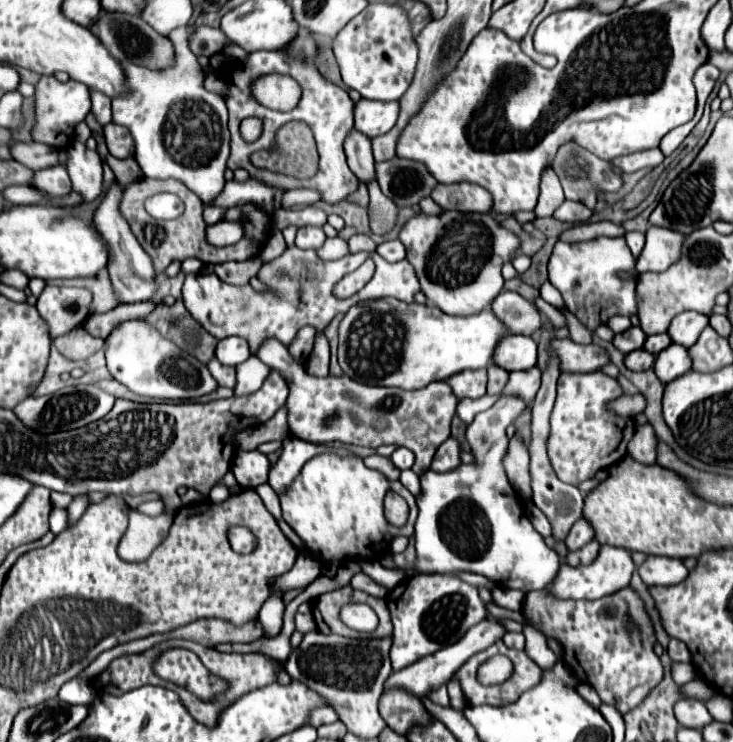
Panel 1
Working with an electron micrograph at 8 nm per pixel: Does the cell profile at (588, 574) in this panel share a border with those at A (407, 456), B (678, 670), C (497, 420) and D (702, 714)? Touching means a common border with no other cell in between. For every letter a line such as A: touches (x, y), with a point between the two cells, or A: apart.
A: apart
B: apart
C: touches (556, 574)
D: apart

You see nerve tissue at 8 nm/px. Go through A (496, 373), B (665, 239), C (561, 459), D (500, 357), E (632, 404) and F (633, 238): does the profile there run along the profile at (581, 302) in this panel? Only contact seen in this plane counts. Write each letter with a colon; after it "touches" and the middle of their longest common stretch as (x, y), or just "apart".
A: apart
B: touches (636, 266)
C: apart
D: apart
E: apart
F: touches (629, 248)

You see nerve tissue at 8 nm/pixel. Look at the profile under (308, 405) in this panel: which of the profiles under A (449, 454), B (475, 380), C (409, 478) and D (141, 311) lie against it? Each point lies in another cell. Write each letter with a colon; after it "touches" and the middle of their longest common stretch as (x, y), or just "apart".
A: touches (436, 450)
B: touches (451, 390)
C: touches (415, 471)
D: apart

